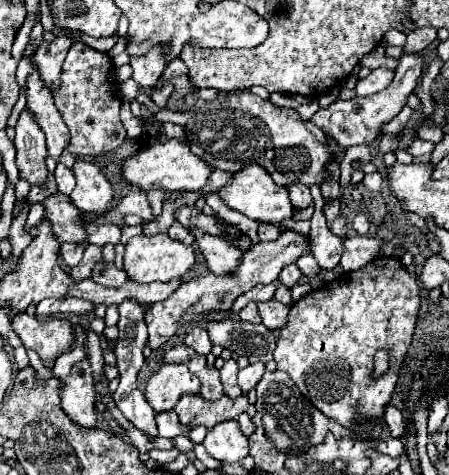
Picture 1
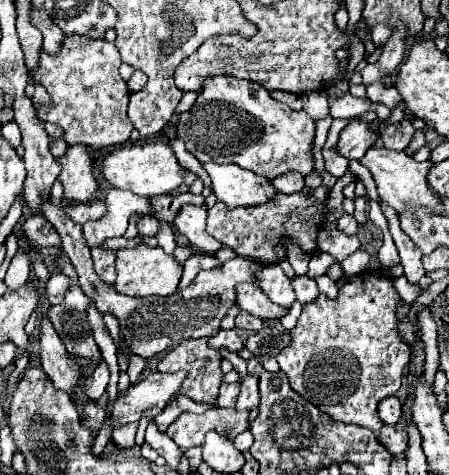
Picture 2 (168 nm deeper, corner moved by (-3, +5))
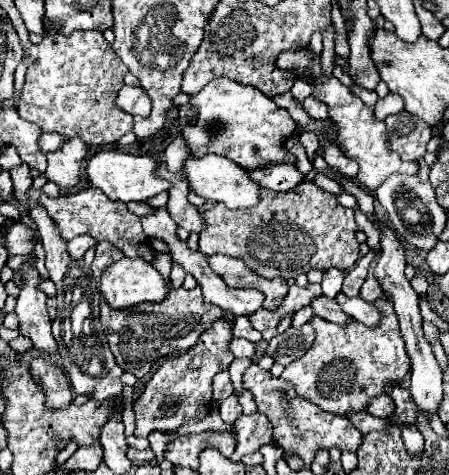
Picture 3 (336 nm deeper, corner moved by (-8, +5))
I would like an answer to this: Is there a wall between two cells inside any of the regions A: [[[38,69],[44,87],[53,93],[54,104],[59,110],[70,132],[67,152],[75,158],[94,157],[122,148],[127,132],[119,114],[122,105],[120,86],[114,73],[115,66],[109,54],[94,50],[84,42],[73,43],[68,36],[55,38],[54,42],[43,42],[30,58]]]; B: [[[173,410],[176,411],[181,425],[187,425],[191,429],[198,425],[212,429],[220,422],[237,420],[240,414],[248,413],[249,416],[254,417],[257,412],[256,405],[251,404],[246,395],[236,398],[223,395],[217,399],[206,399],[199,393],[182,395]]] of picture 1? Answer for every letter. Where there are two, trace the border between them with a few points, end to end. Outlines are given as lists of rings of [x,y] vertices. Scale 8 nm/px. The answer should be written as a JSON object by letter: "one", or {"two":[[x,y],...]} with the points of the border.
{"A":{"two":[[73,43],[67,50],[62,62],[60,84],[54,93]]},"B":"one"}

